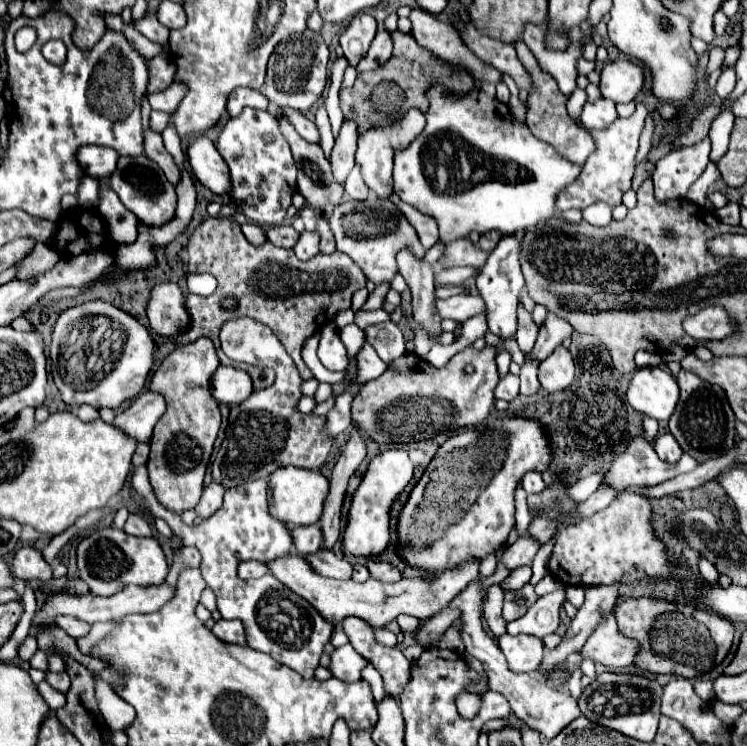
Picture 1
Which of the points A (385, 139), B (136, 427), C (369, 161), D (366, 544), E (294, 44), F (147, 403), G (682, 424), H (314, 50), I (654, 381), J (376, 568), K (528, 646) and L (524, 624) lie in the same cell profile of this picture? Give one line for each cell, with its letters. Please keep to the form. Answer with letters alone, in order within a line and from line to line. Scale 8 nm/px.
A C
B F
D
E H
G
I
J
K
L

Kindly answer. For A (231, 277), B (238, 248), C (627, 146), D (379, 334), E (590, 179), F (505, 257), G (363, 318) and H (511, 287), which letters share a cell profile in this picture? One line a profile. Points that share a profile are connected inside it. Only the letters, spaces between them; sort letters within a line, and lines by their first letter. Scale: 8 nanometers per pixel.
A B
C E
D
F H
G

